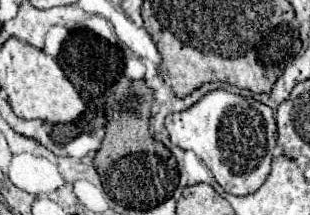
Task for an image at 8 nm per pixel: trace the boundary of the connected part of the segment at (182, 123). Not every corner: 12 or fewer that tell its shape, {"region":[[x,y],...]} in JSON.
{"region":[[214,90],[170,114],[172,144],[234,196],[256,192],[278,136],[272,108]]}

